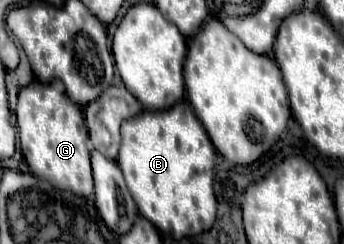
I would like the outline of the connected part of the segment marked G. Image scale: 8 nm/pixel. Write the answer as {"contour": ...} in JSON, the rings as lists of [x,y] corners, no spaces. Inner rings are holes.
{"contour":[[[32,81],[22,87],[18,95],[16,121],[20,131],[20,147],[30,171],[46,181],[52,181],[58,189],[72,191],[88,197],[92,193],[92,169],[90,169],[90,145],[84,115],[76,103],[66,95],[62,81]]]}

